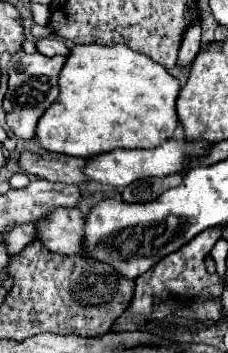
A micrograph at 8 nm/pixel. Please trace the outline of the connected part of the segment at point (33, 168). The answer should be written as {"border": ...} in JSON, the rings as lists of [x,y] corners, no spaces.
{"border":[[[24,151],[20,155],[20,167],[26,173],[32,173],[40,179],[74,183],[74,185],[82,185],[84,181],[88,181],[88,177],[82,173],[84,163],[86,163],[86,159],[64,157],[64,155],[56,155],[56,153],[34,155],[34,153]]]}

